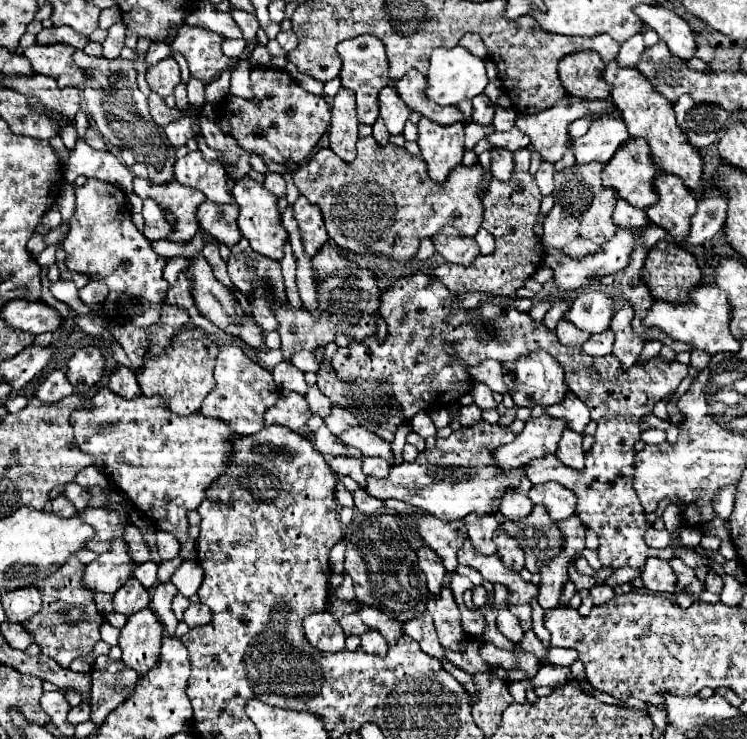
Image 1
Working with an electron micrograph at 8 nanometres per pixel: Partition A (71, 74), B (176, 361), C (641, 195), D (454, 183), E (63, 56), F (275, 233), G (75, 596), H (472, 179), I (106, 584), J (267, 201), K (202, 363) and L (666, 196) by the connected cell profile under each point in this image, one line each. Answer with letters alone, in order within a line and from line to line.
A E
B K
C
D H
F J
G
I
L

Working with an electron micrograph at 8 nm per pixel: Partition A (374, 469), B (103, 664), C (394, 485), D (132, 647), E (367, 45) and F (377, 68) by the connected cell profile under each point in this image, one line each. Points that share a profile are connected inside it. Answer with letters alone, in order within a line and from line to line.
A
B
C
D
E F

